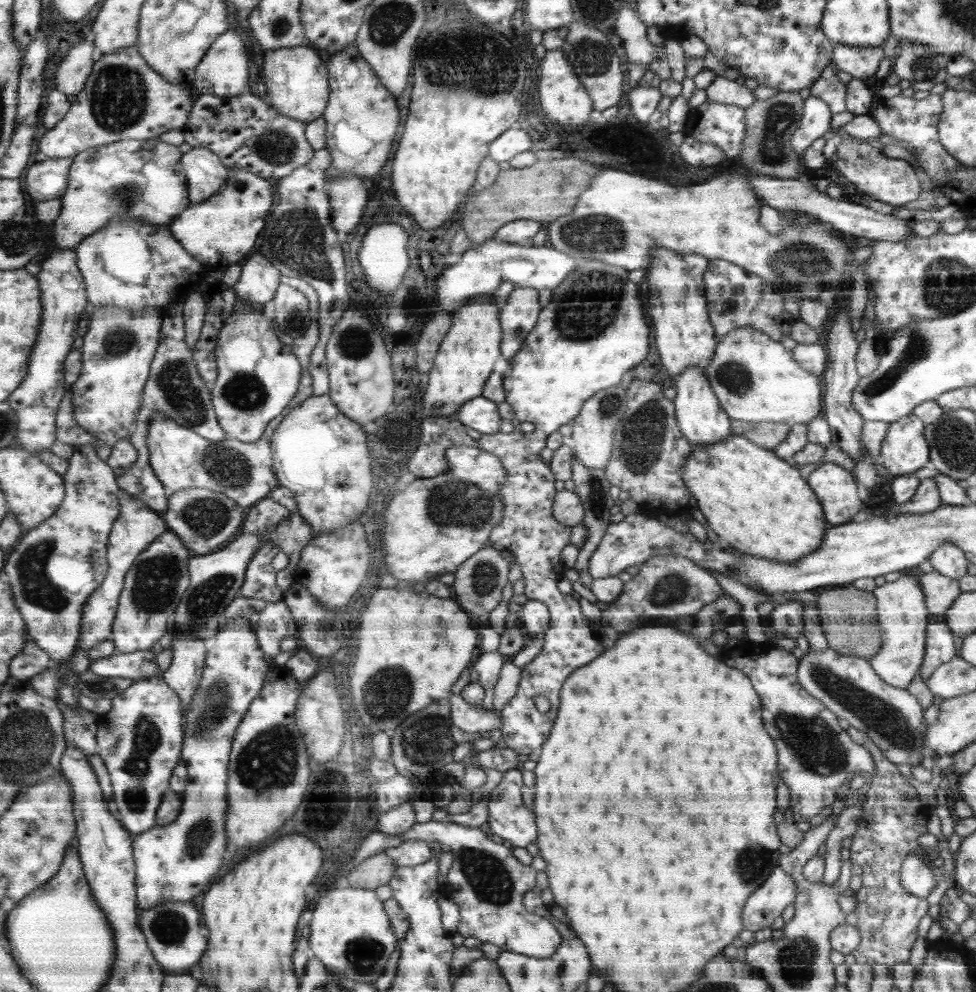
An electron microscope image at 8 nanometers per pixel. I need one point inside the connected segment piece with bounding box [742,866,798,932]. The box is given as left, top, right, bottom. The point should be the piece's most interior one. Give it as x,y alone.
779,891

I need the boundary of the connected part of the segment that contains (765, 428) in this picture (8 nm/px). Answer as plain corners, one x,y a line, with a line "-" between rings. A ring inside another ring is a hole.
732,421
732,433
749,438
766,449
776,448
786,440
792,426
786,422

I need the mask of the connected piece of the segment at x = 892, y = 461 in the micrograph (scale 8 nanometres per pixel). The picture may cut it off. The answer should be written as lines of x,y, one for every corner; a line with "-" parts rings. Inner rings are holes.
908,414
900,421
890,423
884,440
881,442
880,461
891,475
912,475
928,462
928,445
924,438
925,428
922,420
914,414

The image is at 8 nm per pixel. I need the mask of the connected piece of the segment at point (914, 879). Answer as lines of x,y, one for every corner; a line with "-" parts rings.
920,848
914,849
905,858
901,866
901,883
910,894
926,898
936,888
936,881
930,867
923,862
918,852

